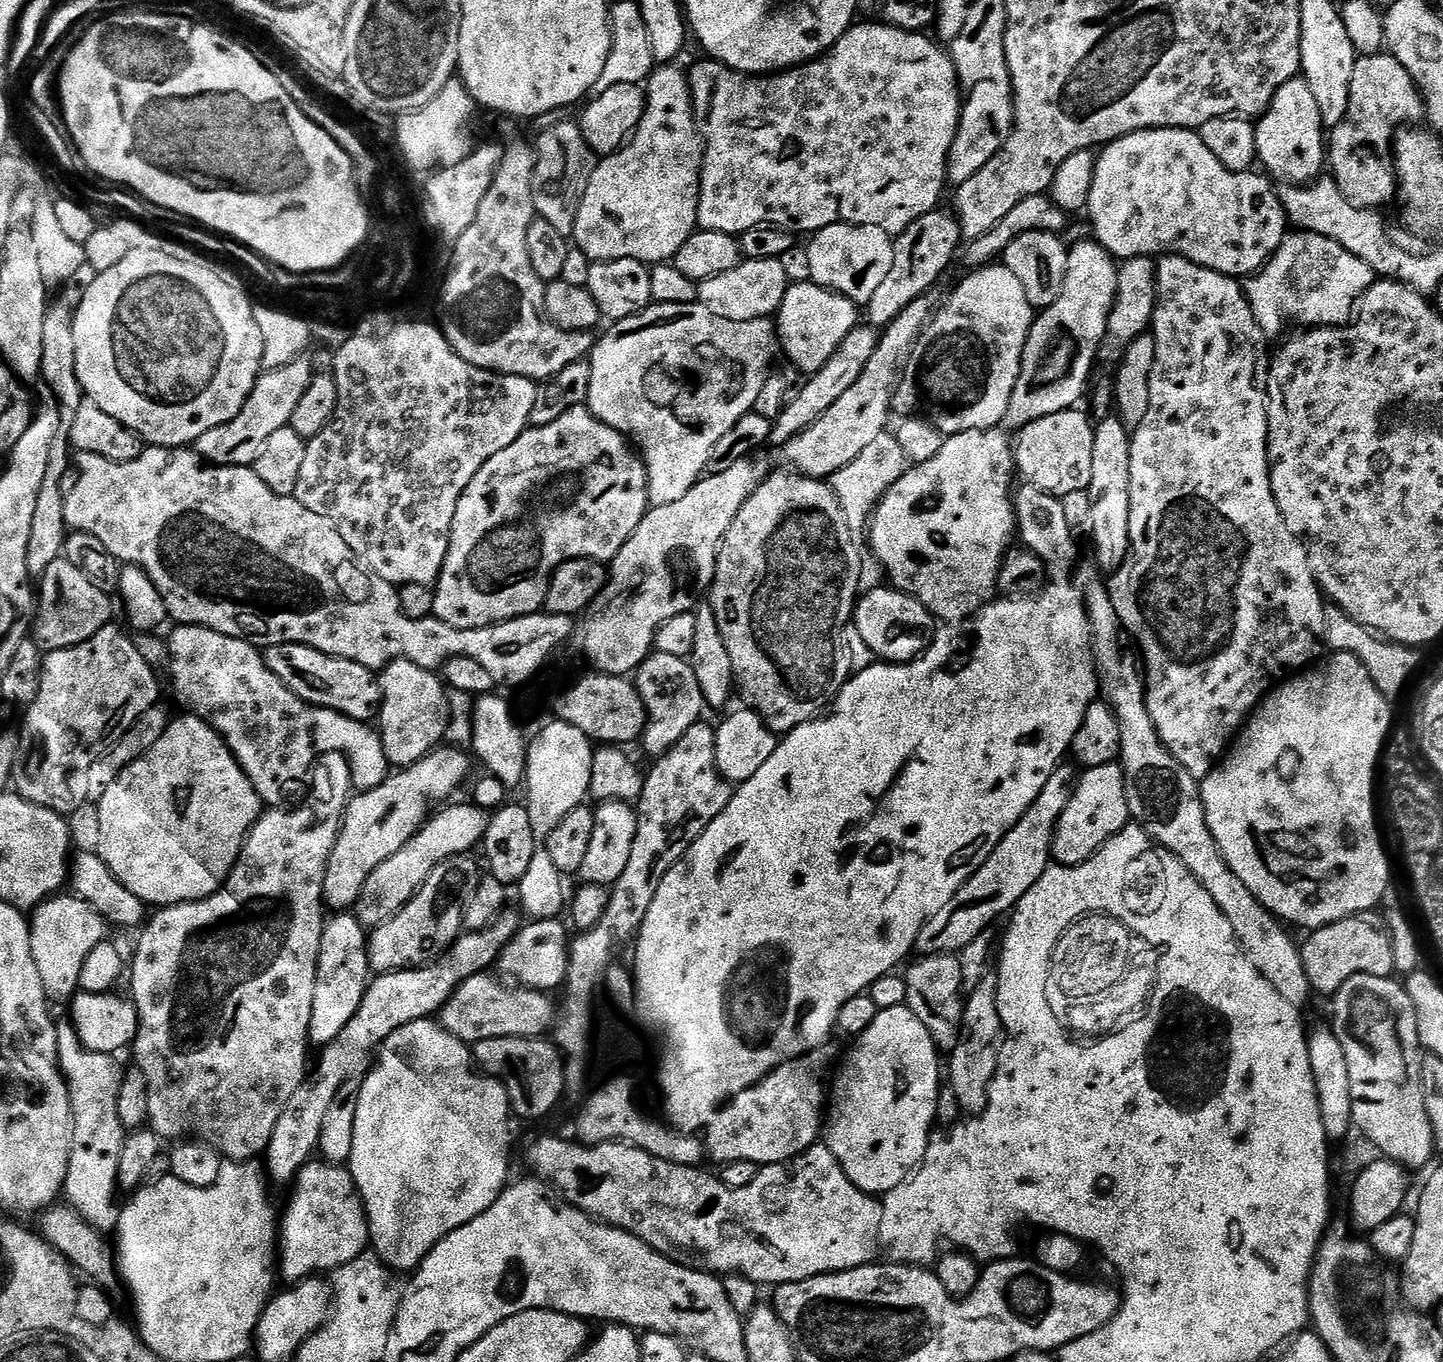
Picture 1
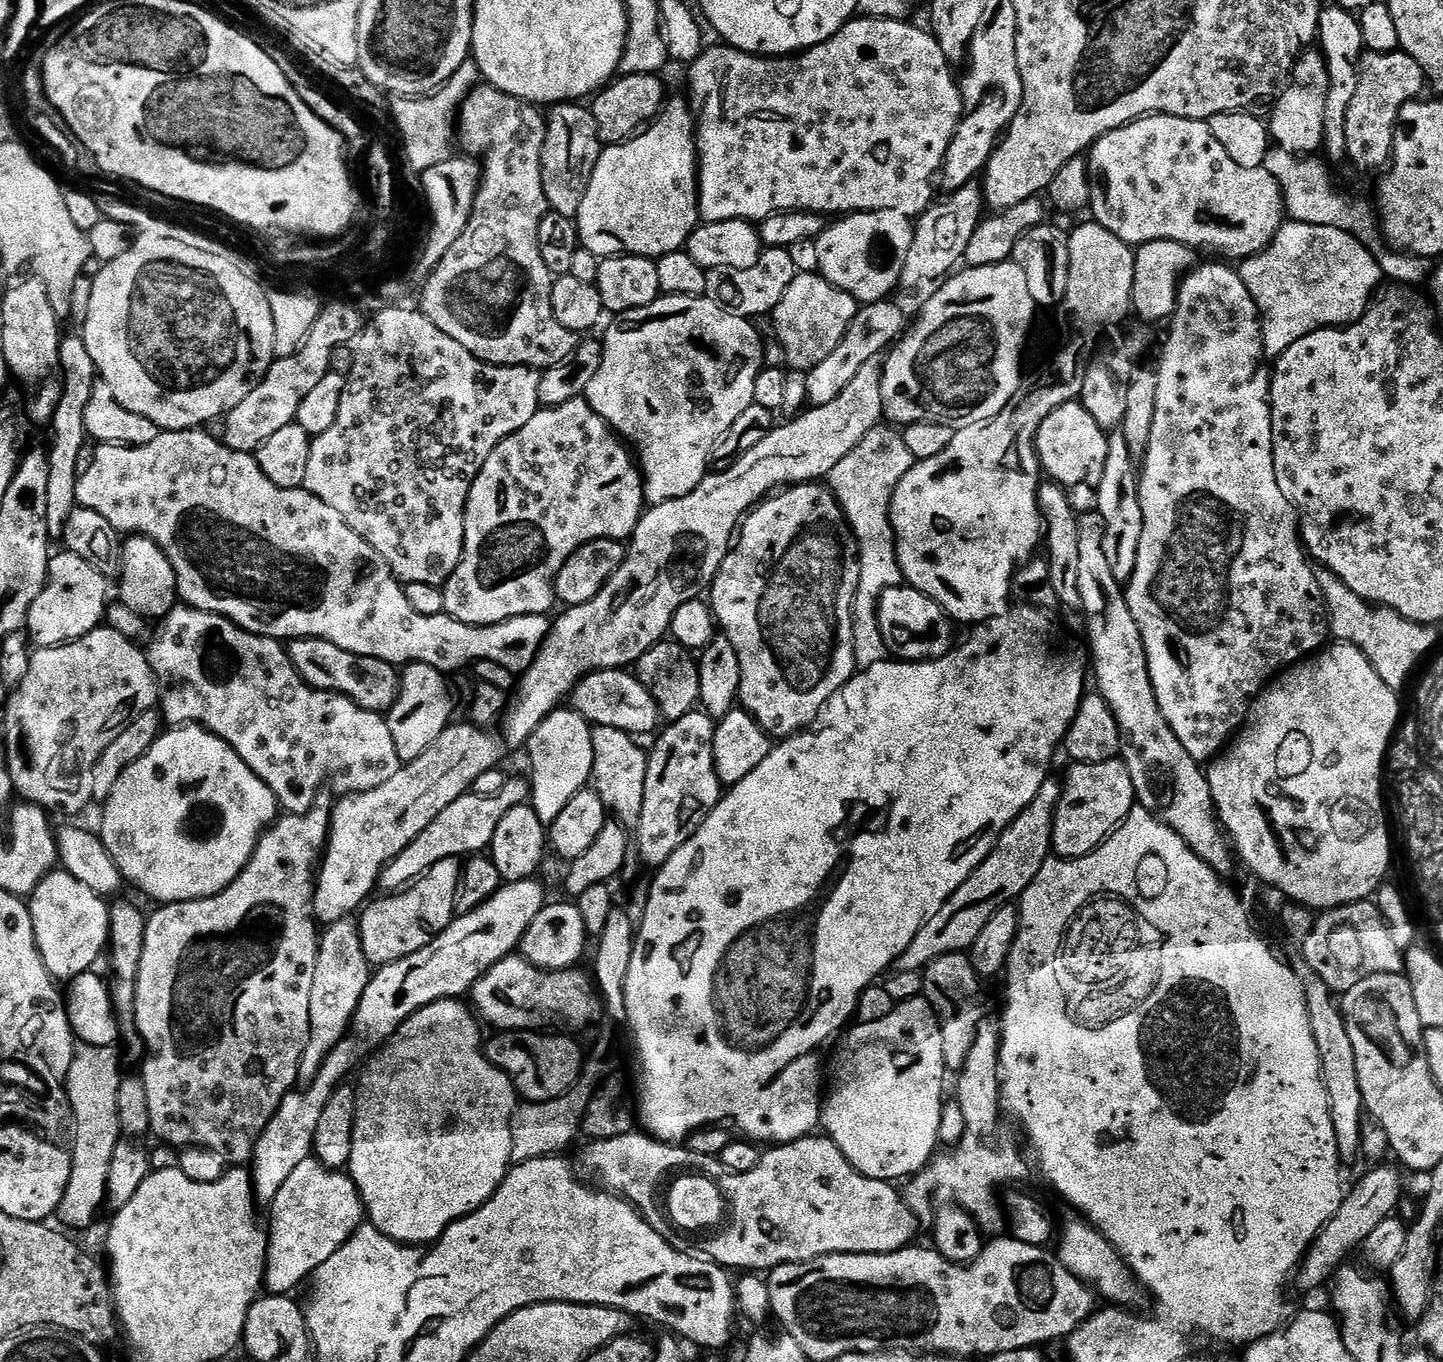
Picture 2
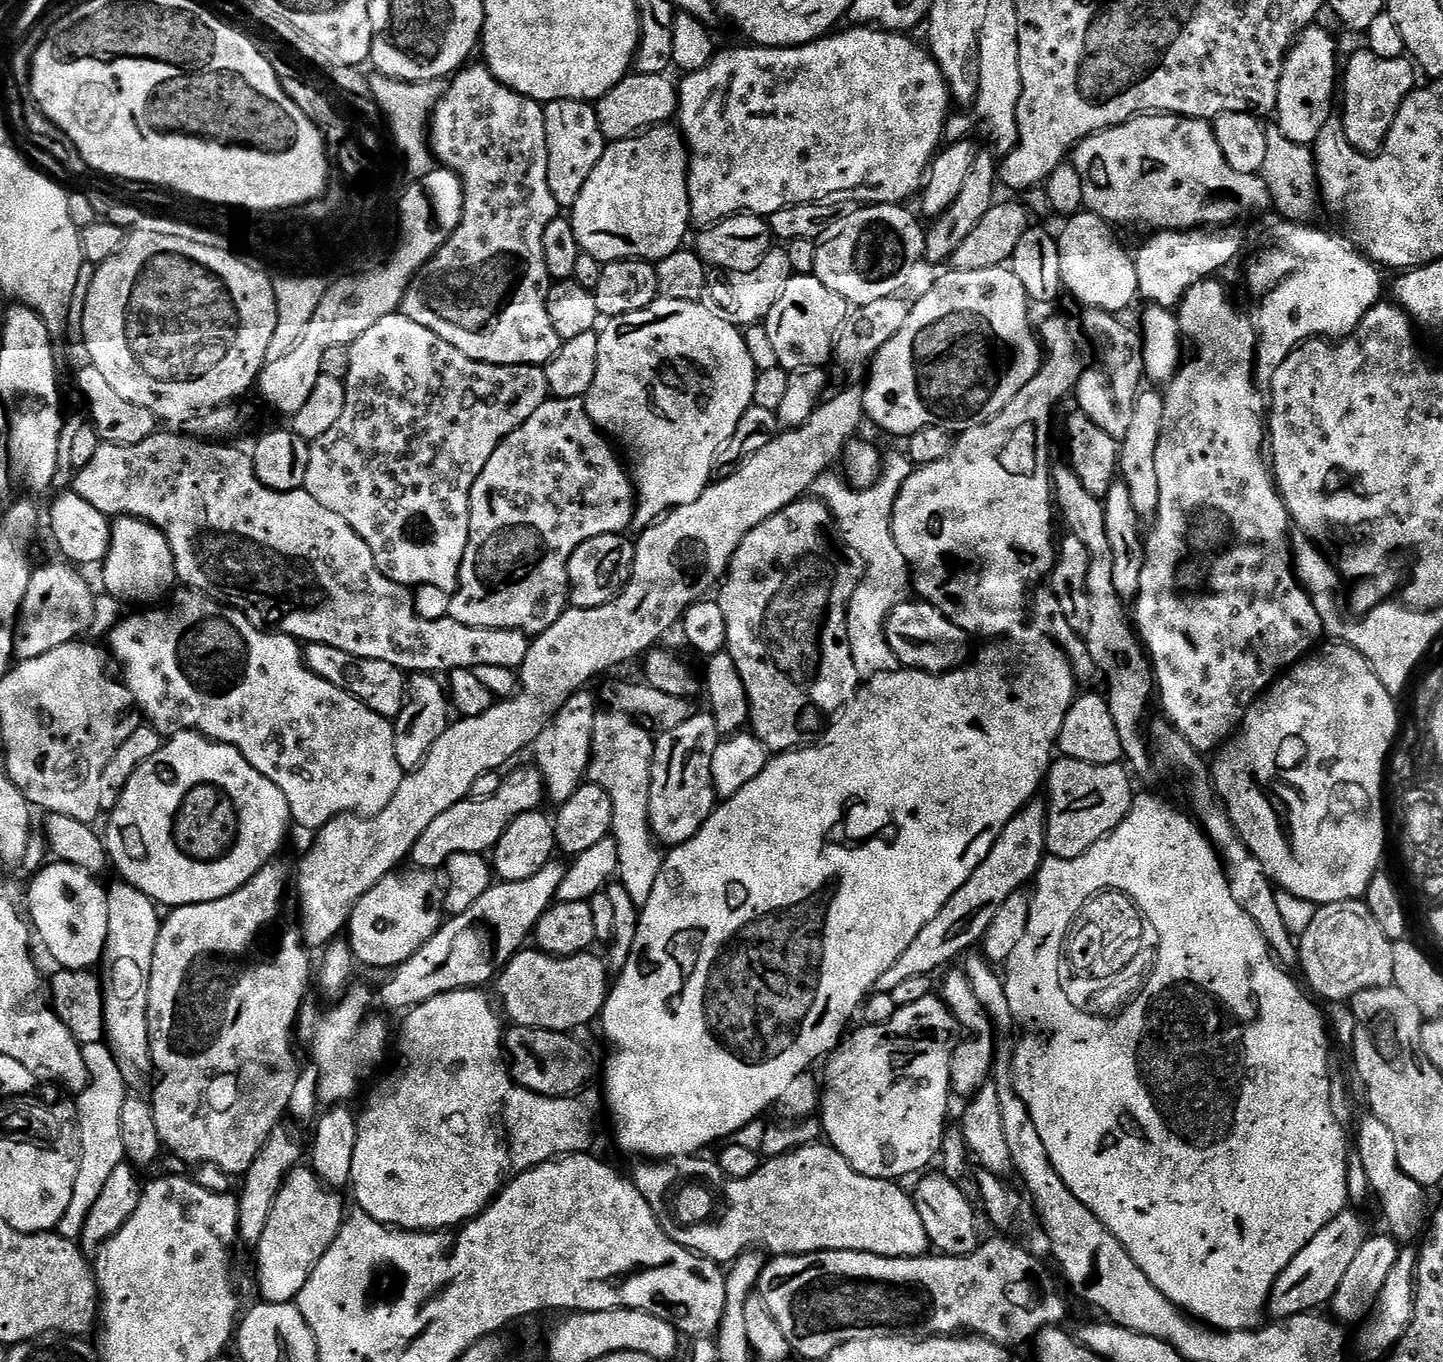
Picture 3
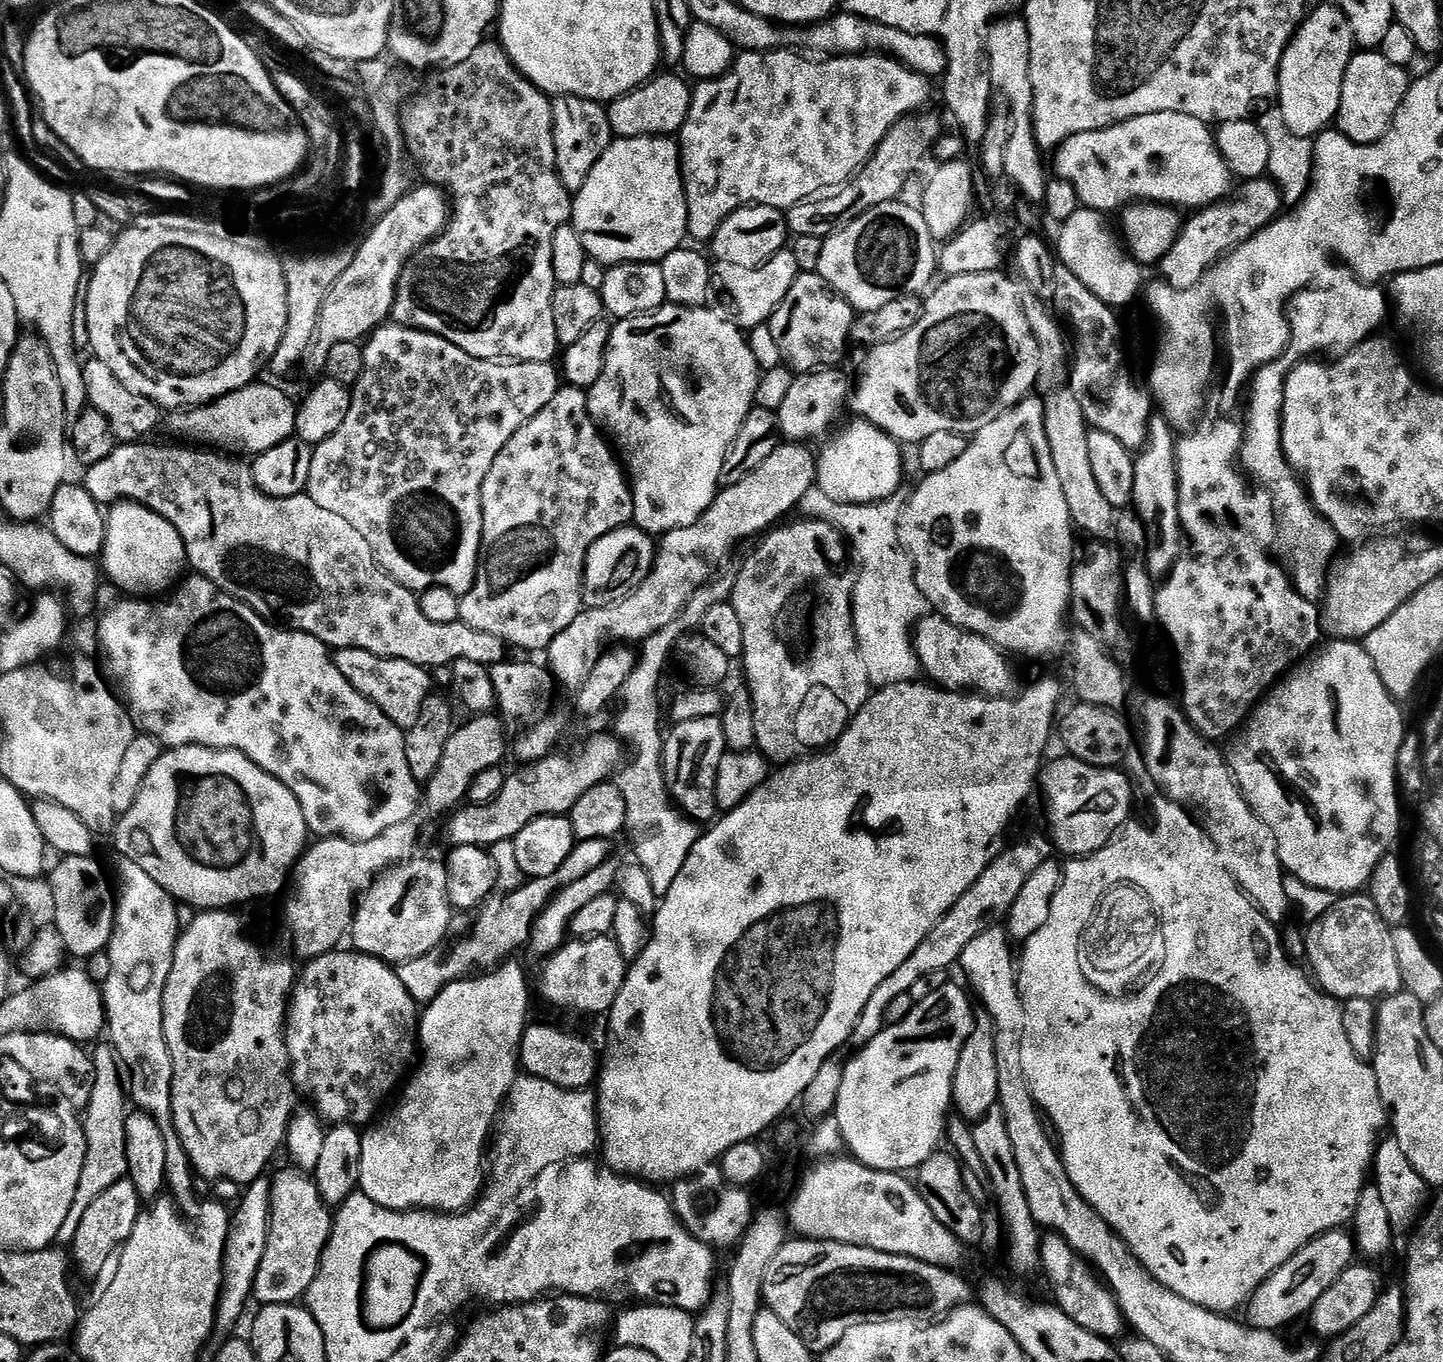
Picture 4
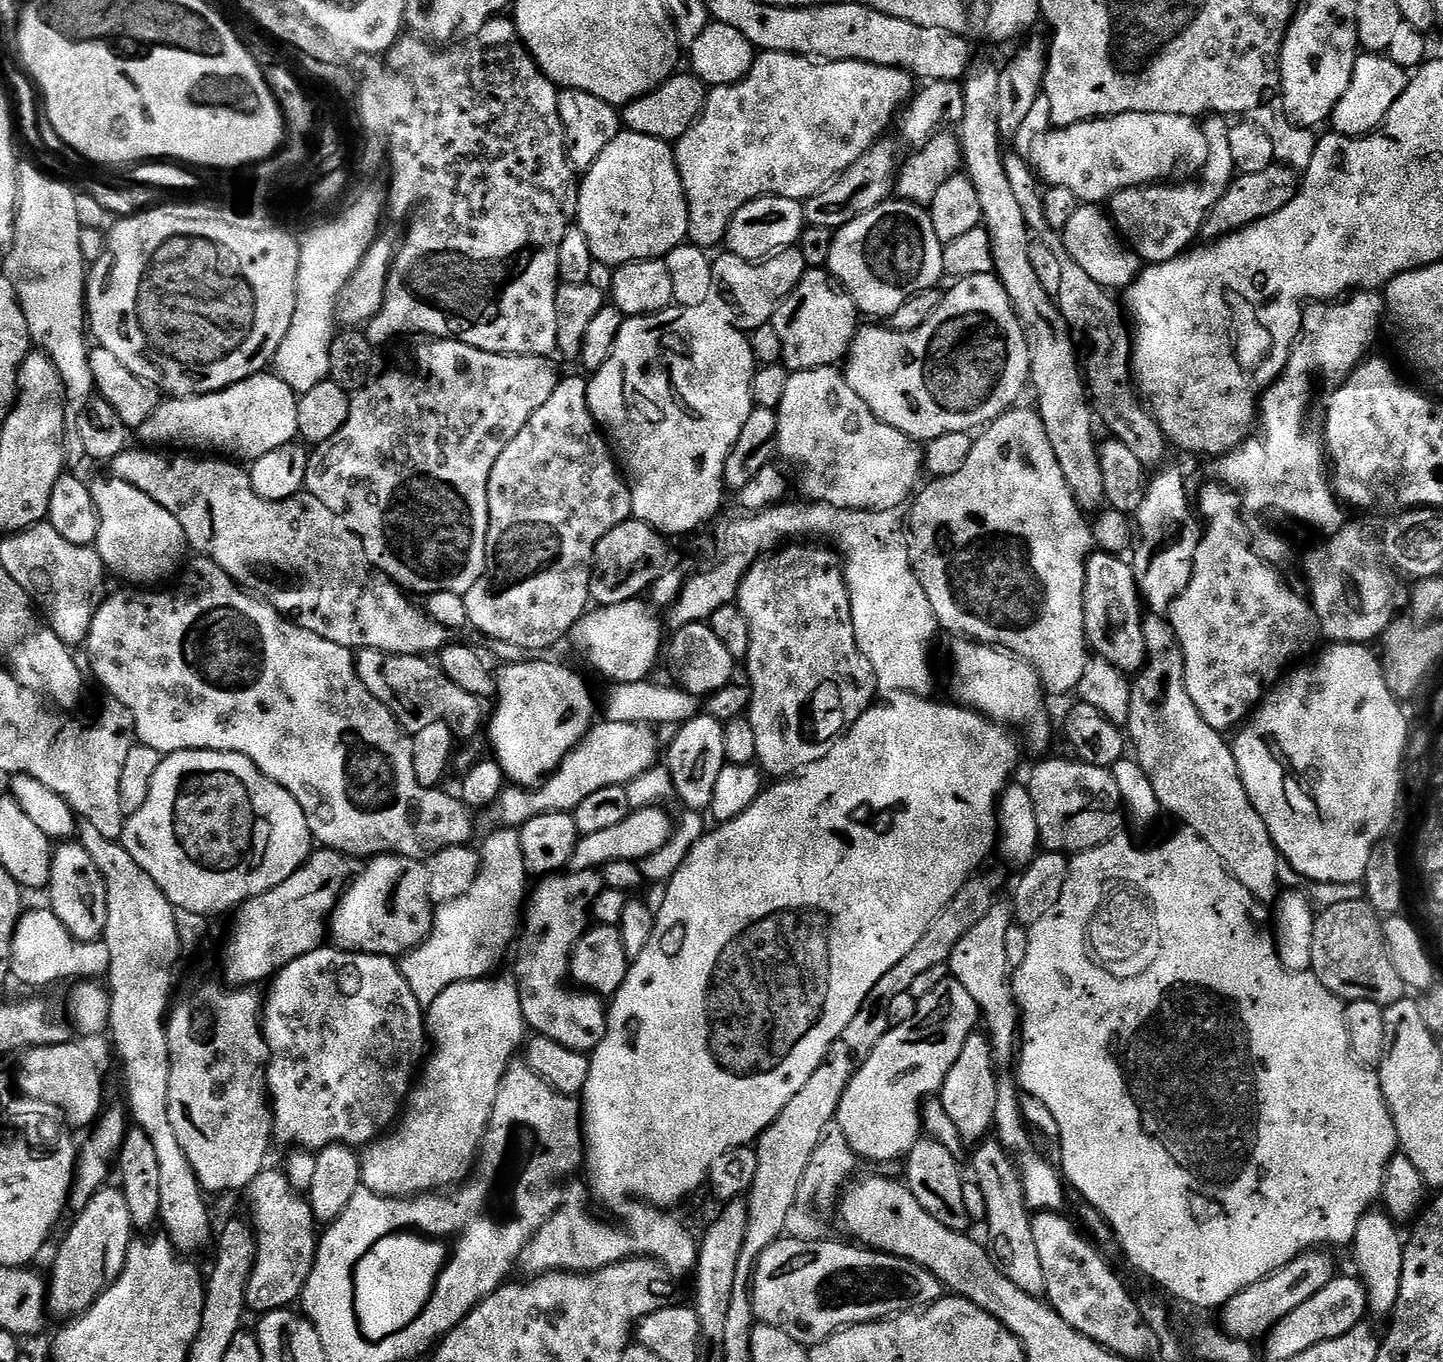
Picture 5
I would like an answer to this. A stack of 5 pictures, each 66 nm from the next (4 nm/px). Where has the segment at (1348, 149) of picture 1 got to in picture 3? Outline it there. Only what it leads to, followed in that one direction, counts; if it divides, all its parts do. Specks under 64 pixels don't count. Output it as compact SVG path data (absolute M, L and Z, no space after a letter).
M1367 50L1356 52L1349 58L1348 65L1342 68L1342 128L1350 146L1369 154L1375 154L1384 147L1384 140L1400 113L1402 102L1417 87L1416 76L1417 69L1408 58L1378 58L1378 54Z

